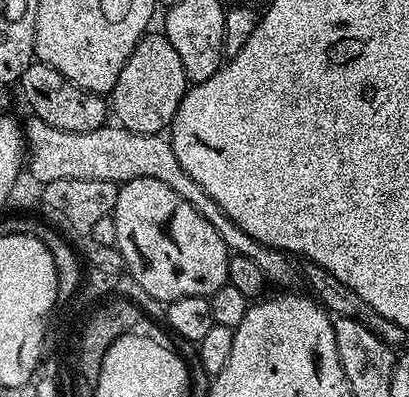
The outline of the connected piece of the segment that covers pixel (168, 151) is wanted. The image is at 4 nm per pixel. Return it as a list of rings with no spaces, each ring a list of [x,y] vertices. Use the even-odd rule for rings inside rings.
[[[34,114],[28,115],[26,124],[22,125],[25,141],[25,168],[36,180],[36,185],[42,186],[53,182],[57,178],[93,178],[96,182],[113,182],[114,184],[127,184],[137,178],[157,178],[157,182],[165,182],[169,190],[181,194],[193,210],[197,210],[207,219],[209,226],[217,230],[221,242],[225,242],[228,253],[249,258],[261,270],[264,281],[276,284],[279,290],[299,290],[304,287],[303,268],[294,255],[282,252],[280,248],[265,246],[245,234],[209,194],[205,194],[201,182],[189,178],[185,170],[181,170],[181,162],[177,154],[173,154],[173,146],[166,135],[137,134],[133,130],[122,126],[104,126],[88,132],[70,132],[57,130],[49,126]]]

